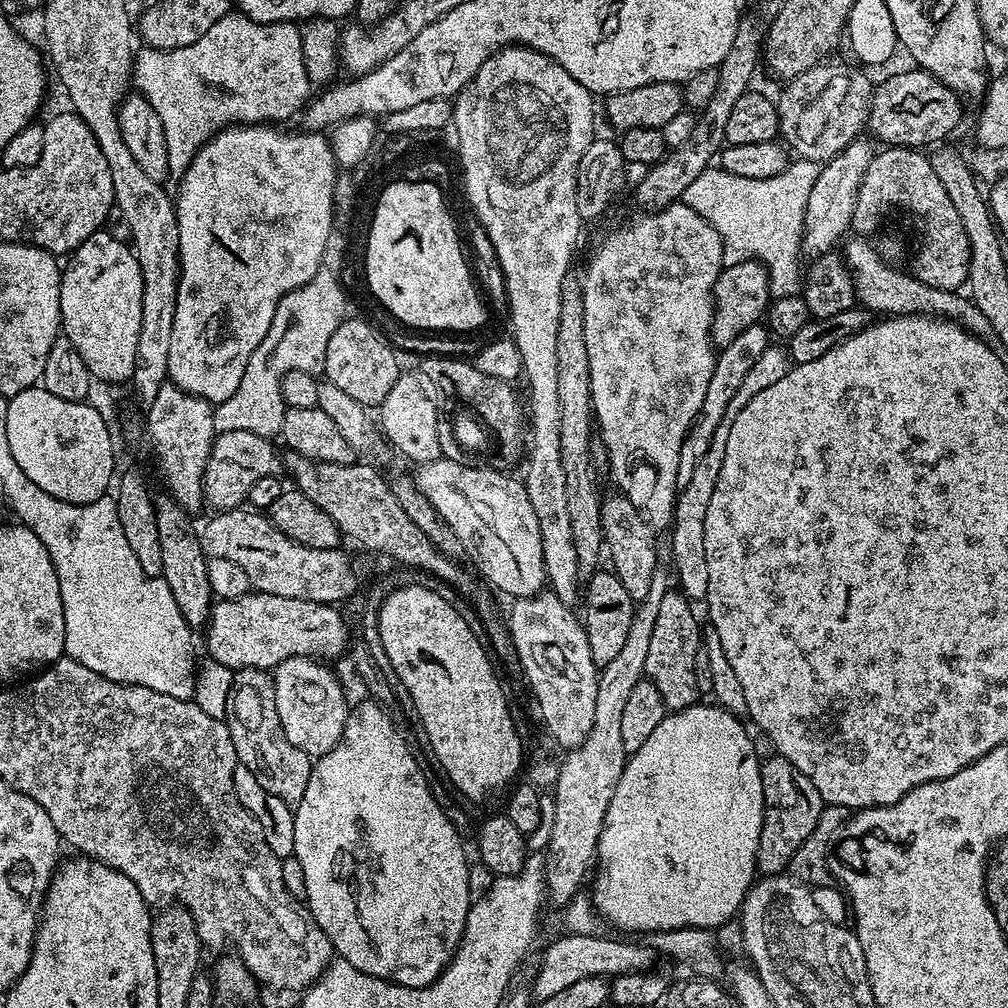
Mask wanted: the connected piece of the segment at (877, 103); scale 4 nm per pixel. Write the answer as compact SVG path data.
M911 71L896 72L889 80L875 85L866 128L883 145L924 150L947 141L948 135L959 126L962 100L928 72Z

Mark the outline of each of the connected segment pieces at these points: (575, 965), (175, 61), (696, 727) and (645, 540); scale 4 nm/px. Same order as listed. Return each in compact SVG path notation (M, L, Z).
M563 934L544 952L540 960L540 969L536 972L536 981L530 984L530 992L537 1001L546 998L554 998L566 986L574 986L574 982L582 982L582 978L594 978L602 976L611 978L630 974L631 972L646 972L653 967L652 964L658 959L655 948L648 947L643 942L631 944L631 939L607 940L601 934L581 936L579 934Z
M235 10L229 11L190 46L181 48L135 49L131 79L138 87L139 95L154 106L154 114L162 121L166 134L166 154L170 157L169 177L178 182L186 174L192 159L208 139L226 128L241 124L267 124L284 122L297 115L310 99L313 84L306 74L306 62L302 56L302 38L295 23L283 20L273 24L254 22Z
M697 702L691 704L689 708L684 708L680 712L668 712L662 722L658 722L658 727L654 729L654 734L650 734L650 738L646 738L646 743L638 746L638 750L631 753L627 757L622 770L622 778L618 778L618 786L614 790L614 798L610 798L610 810L606 810L606 818L604 819L604 829L598 838L598 846L596 847L596 859L594 861L594 877L596 881L592 884L592 892L590 891L590 899L593 908L601 917L604 916L616 928L621 928L621 933L632 934L628 932L637 932L643 934L646 932L665 932L666 930L678 930L679 928L706 928L709 930L717 930L722 927L728 920L733 919L740 911L740 905L743 904L749 888L752 887L758 876L756 866L756 855L758 854L758 838L762 834L762 822L764 821L764 795L762 794L762 774L760 773L761 757L756 757L756 744L752 741L750 733L744 729L745 721L741 717L736 716L733 712L727 712L726 709L717 706L715 703Z
M622 494L605 495L600 501L600 531L606 541L606 552L612 555L611 571L615 572L618 582L626 586L633 602L642 601L649 593L650 582L654 582L656 560L657 529L651 528L646 518Z

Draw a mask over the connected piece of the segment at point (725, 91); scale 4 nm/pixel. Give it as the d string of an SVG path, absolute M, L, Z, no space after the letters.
M748 14L741 15L738 32L734 34L734 44L730 46L730 54L722 58L717 68L718 84L714 94L696 116L696 125L690 138L682 142L682 146L671 149L659 162L651 165L648 172L636 184L636 200L641 209L649 212L677 203L683 197L686 186L698 178L717 159L718 153L726 144L726 122L730 118L730 110L734 110L734 102L742 98L744 92L749 91L752 75L756 72L756 52L762 48L762 24Z

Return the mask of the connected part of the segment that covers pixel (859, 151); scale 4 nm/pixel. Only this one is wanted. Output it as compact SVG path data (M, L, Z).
M864 139L853 140L833 160L827 161L821 167L818 182L814 182L814 190L810 190L810 202L806 204L804 215L804 236L800 239L800 250L805 257L815 258L824 255L844 231L847 233L851 229L858 186L874 155L873 141Z

